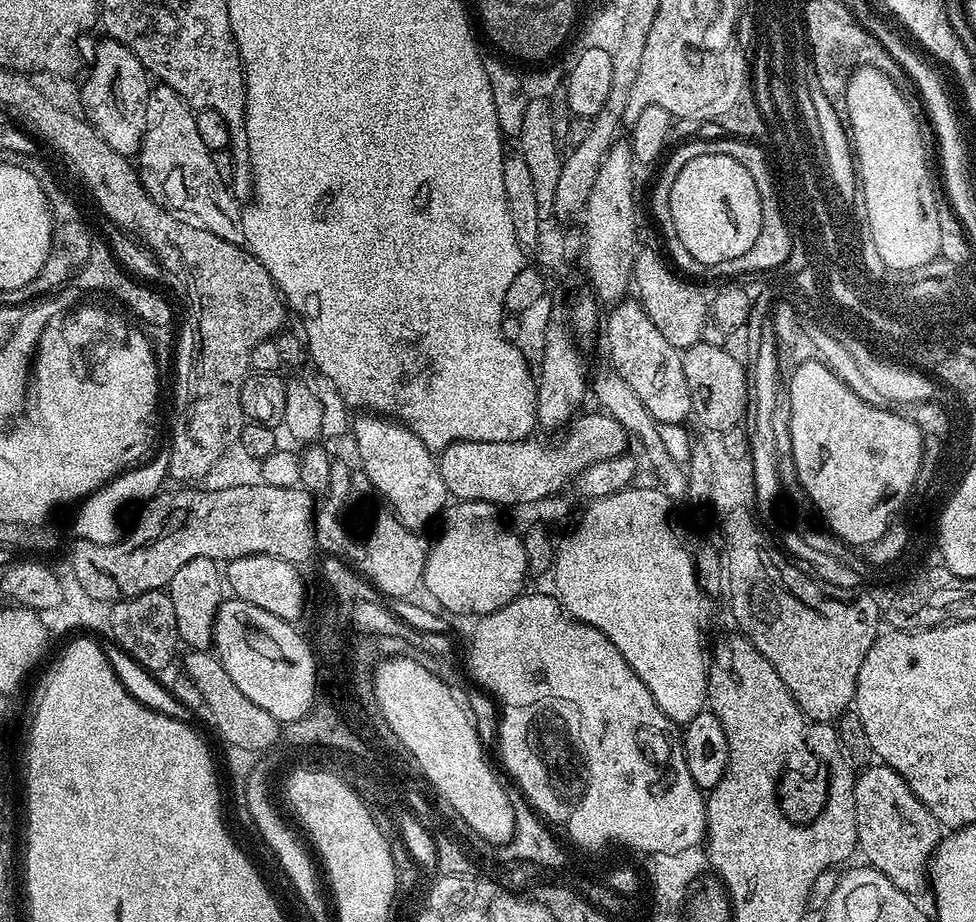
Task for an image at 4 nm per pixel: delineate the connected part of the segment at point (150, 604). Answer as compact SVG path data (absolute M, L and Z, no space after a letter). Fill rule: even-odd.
M165 589L115 601L109 610L108 634L132 659L154 674L173 661L180 647L174 604Z

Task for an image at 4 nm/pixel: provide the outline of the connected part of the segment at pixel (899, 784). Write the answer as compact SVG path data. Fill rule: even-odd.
M883 762L873 763L863 769L854 780L854 806L856 807L856 843L859 851L871 867L877 868L900 892L916 894L920 887L925 887L928 862L932 858L942 839L942 826L934 814L910 790L910 786L894 769Z

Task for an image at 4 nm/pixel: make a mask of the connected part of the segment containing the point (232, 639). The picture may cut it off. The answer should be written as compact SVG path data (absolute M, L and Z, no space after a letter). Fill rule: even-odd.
M235 598L225 599L216 615L212 644L214 655L221 659L221 666L232 673L234 686L238 686L238 690L242 690L242 694L246 694L246 698L250 698L254 706L262 706L262 710L267 713L276 713L276 718L289 720L293 715L300 715L308 707L312 692L312 664L307 648L297 639L300 628L286 620L280 624L281 620L282 618L266 610L258 610L258 606L250 606L250 602Z

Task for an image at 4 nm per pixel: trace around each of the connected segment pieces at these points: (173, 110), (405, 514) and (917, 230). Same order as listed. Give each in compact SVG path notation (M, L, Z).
M175 94L167 98L169 100L161 106L160 113L157 116L155 113L144 131L144 141L140 144L142 156L138 163L148 188L157 194L165 208L183 219L210 230L210 234L218 234L218 238L226 242L243 245L241 201L236 200L229 181L218 174L212 151L202 143L198 135L196 112Z
M379 414L357 416L351 421L351 429L357 442L358 464L369 476L373 489L388 499L387 507L407 528L420 530L436 515L437 519L450 500L437 457L407 424Z
M857 68L848 79L846 86L846 110L850 118L850 144L854 149L855 169L858 173L858 188L862 193L862 205L866 212L871 211L873 216L872 233L880 244L880 252L887 264L893 266L912 266L922 260L928 260L932 252L936 252L936 208L932 208L932 188L928 188L928 172L924 172L924 152L920 152L920 141L925 138L923 131L916 131L916 116L908 105L909 97L899 92L898 86L891 78L876 68Z

